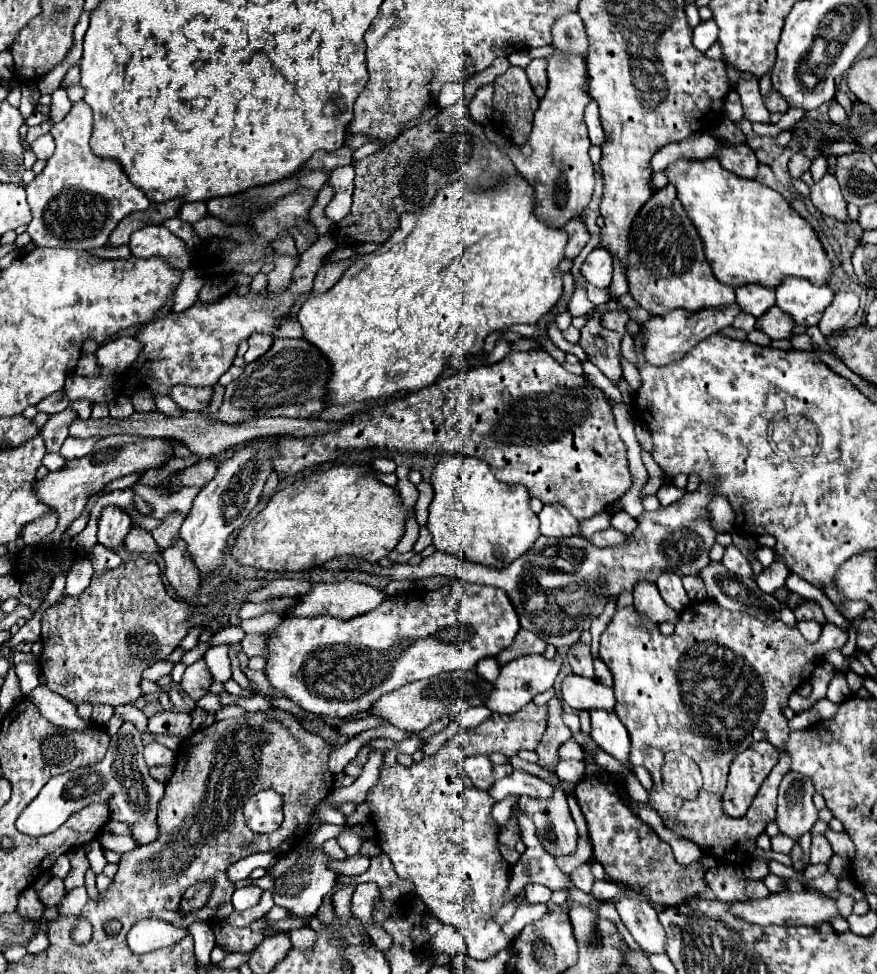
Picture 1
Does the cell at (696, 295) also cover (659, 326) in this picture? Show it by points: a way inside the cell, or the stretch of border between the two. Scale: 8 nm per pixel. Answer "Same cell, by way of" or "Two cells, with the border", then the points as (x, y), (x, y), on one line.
Two cells, with the border (657, 316), (671, 313), (681, 308), (685, 309), (685, 312), (692, 314), (707, 308), (720, 308), (721, 306), (736, 302)

